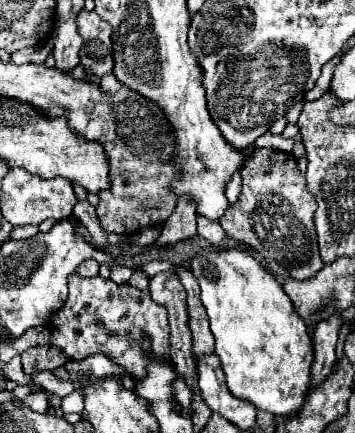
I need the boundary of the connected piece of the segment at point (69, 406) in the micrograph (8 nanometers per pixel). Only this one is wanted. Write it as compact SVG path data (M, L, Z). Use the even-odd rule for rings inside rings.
M74 390L72 394L68 394L68 396L62 398L60 408L62 408L62 412L76 412L76 414L80 414L82 408L84 408L84 396Z

